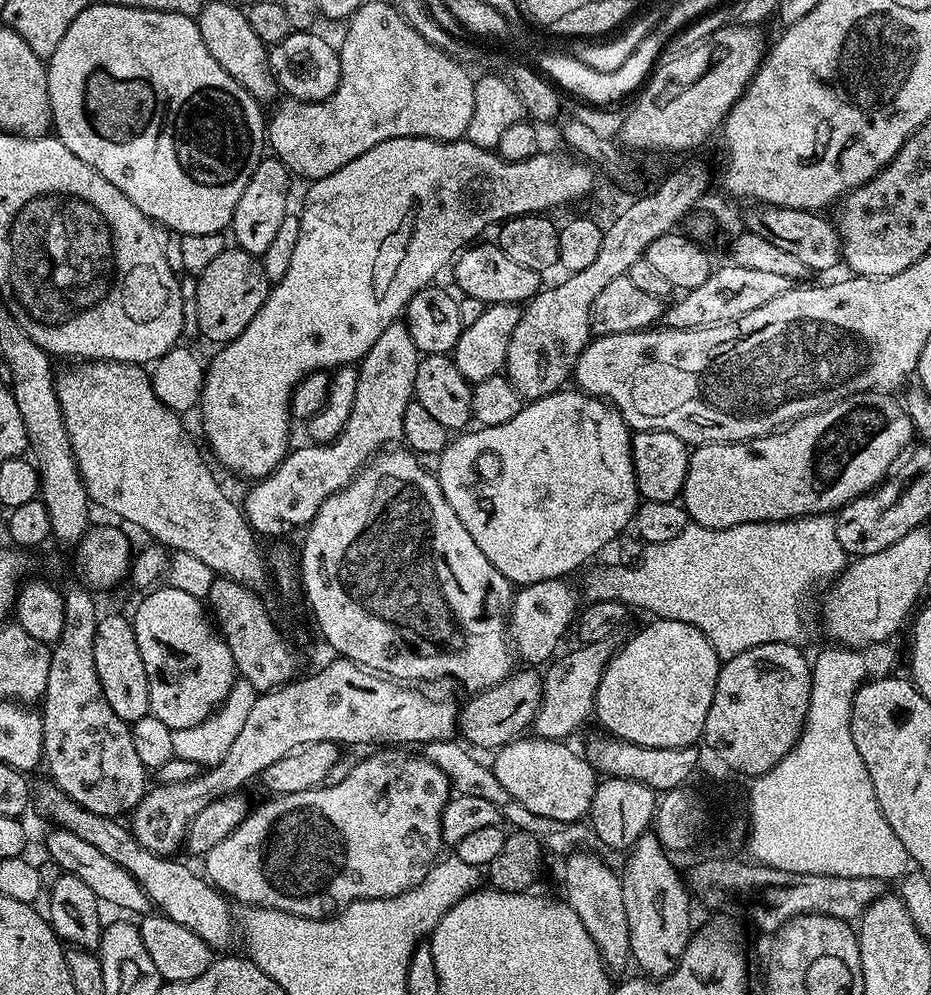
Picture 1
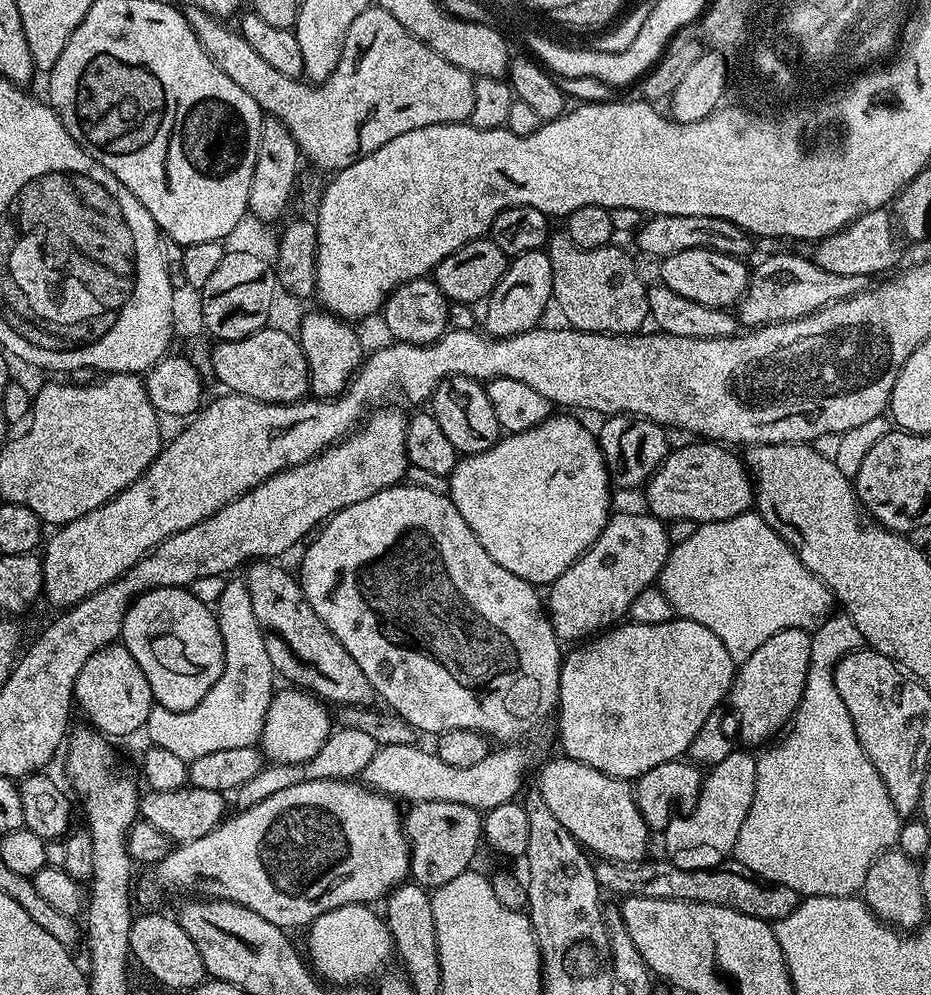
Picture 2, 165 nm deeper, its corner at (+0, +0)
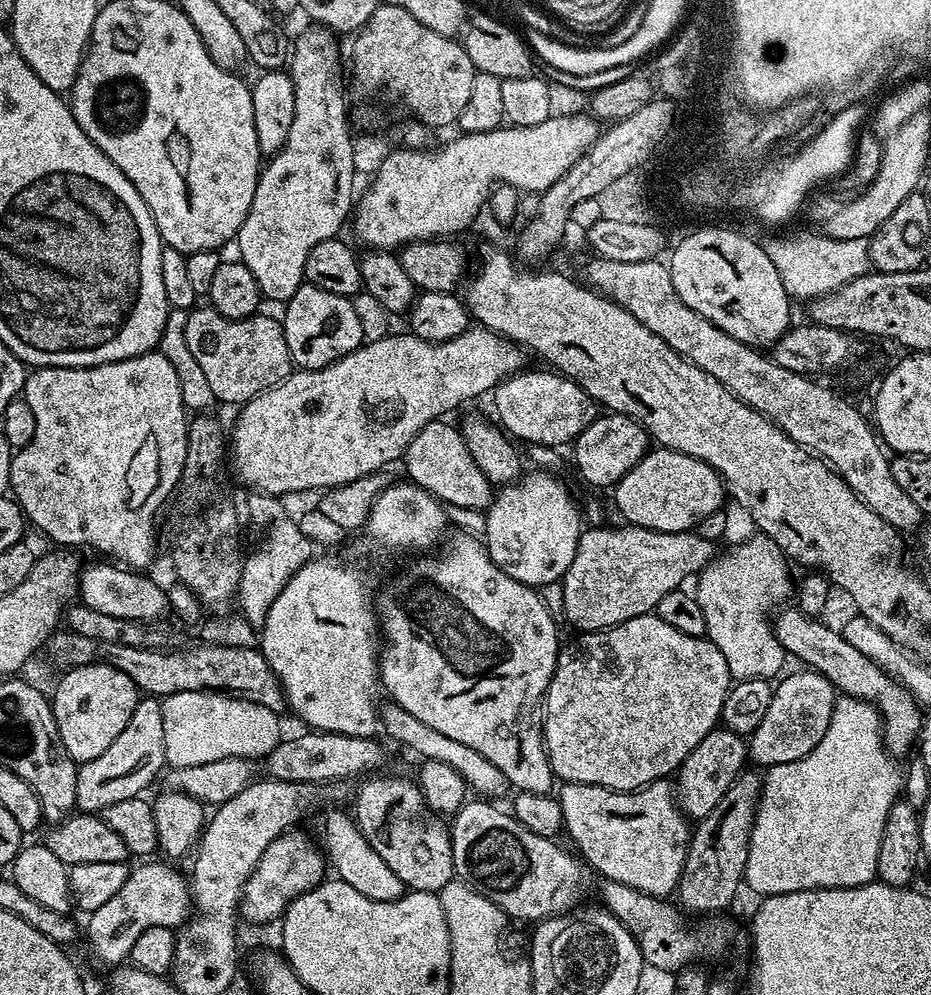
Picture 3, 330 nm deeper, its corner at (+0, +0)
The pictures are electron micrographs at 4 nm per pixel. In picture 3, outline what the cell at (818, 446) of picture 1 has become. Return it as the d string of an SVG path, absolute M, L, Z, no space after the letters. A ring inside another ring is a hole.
M653 447L617 482L616 508L629 525L649 528L655 532L690 532L706 514L714 514L725 507L726 489L720 473L706 462L678 454L669 448Z

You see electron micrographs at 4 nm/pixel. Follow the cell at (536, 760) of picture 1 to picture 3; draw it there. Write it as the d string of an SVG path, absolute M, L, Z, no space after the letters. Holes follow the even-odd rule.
M667 779L655 780L653 784L637 788L635 792L615 792L612 788L593 784L565 783L561 788L564 789L558 792L558 799L564 819L563 831L566 836L568 832L569 838L576 843L575 851L593 873L601 872L604 880L622 882L647 896L668 898L677 891L688 853L690 824L680 811L673 785Z

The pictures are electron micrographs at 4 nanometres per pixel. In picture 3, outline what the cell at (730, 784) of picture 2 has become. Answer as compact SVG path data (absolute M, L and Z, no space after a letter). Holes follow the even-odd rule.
M789 671L773 687L770 707L766 709L758 730L754 730L747 741L751 763L771 766L798 762L798 758L806 758L806 754L810 754L810 750L814 750L814 746L822 742L826 726L830 726L838 693L836 687L821 672L799 671Z

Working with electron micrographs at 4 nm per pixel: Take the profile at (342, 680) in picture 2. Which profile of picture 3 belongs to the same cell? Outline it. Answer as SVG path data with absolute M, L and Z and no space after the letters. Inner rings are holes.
M388 702L382 708L382 732L385 732L392 740L397 740L400 744L405 744L412 752L417 752L420 760L433 760L434 762L446 762L446 766L458 770L462 774L465 785L469 789L476 791L477 797L488 802L499 801L499 796L507 797L510 792L510 785L506 774L494 766L494 762L486 762L478 750L470 750L470 746L465 746L462 742L454 742L454 738L442 734L439 730L434 730L434 726L426 726L426 722L421 722L419 718L414 718L410 710L398 706L395 702Z

